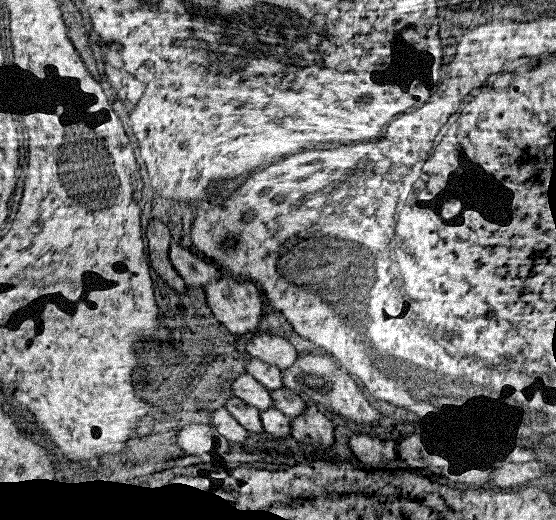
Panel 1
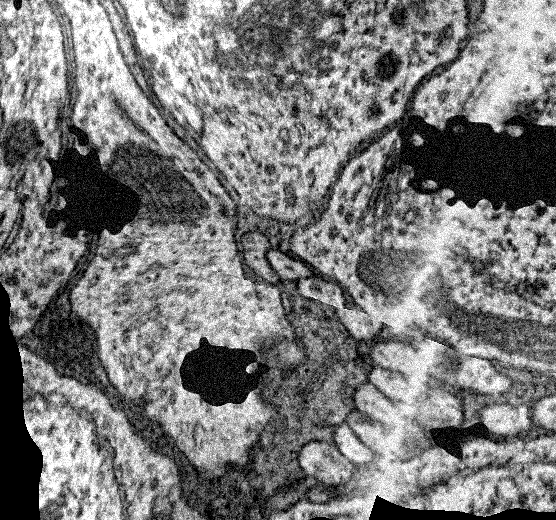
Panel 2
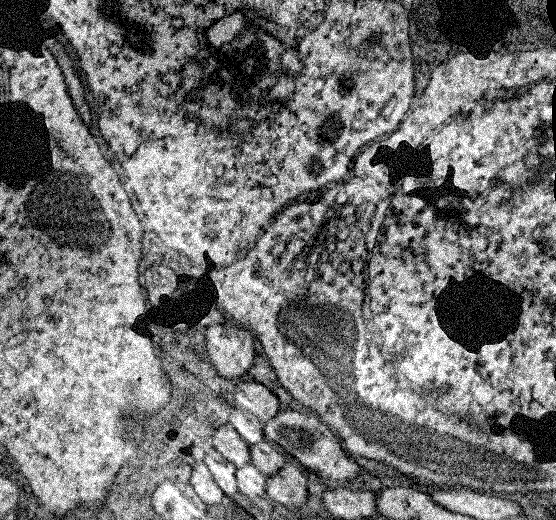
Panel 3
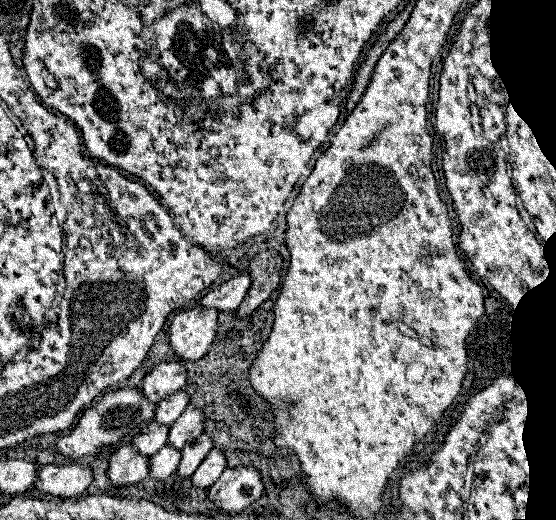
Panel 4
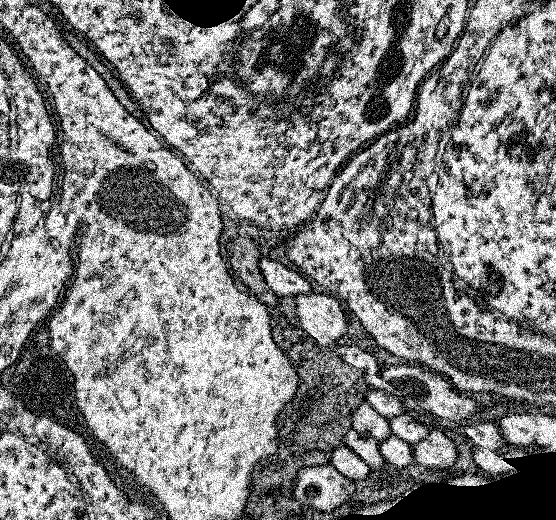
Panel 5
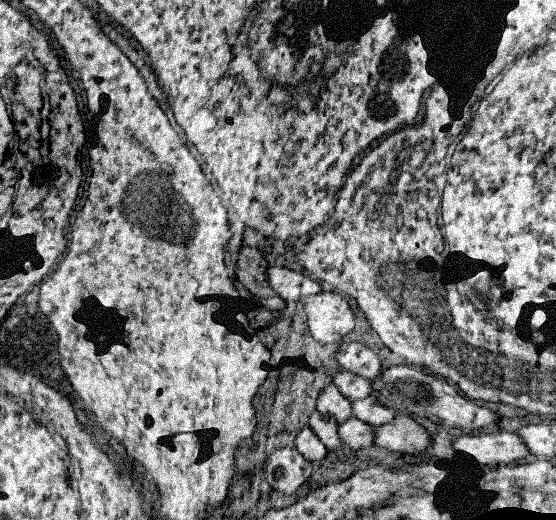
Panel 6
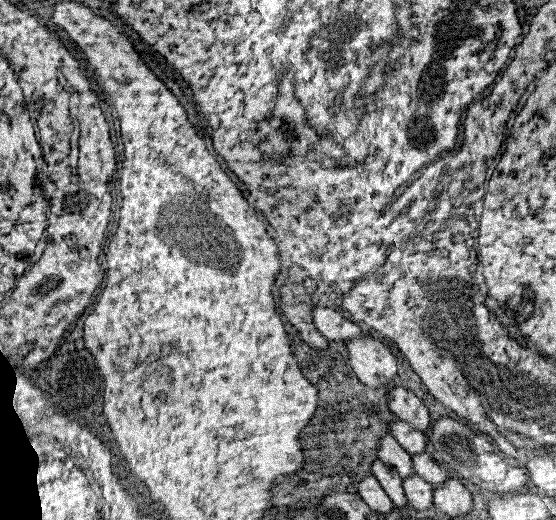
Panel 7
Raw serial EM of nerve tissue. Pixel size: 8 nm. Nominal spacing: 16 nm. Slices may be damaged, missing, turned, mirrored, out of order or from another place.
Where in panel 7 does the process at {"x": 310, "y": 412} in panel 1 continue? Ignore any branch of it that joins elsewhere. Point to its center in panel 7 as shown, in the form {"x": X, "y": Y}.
{"x": 455, "y": 500}

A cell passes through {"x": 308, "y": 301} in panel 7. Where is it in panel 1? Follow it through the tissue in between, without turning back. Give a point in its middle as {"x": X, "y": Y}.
{"x": 159, "y": 238}

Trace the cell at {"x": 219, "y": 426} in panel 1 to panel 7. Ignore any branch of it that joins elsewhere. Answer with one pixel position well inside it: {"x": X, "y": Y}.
{"x": 371, "y": 492}

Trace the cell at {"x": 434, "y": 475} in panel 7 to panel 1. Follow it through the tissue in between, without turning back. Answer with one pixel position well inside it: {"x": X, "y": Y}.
{"x": 287, "y": 401}

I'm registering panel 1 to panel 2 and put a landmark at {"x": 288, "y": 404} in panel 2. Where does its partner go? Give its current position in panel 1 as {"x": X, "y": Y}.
{"x": 169, "y": 397}

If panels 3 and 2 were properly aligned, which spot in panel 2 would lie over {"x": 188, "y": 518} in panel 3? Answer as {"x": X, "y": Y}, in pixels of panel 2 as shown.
{"x": 339, "y": 479}

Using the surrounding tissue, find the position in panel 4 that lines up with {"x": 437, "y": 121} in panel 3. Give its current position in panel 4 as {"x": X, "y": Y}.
{"x": 0, "y": 92}

